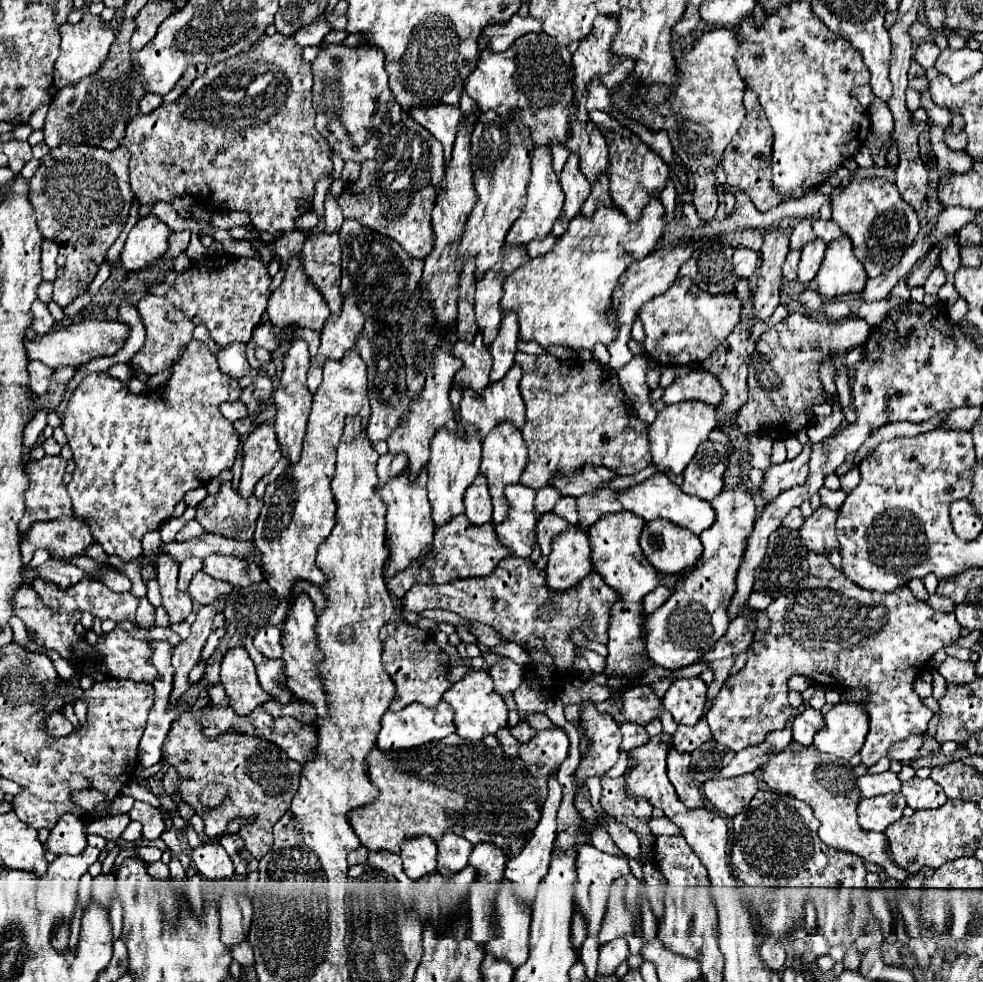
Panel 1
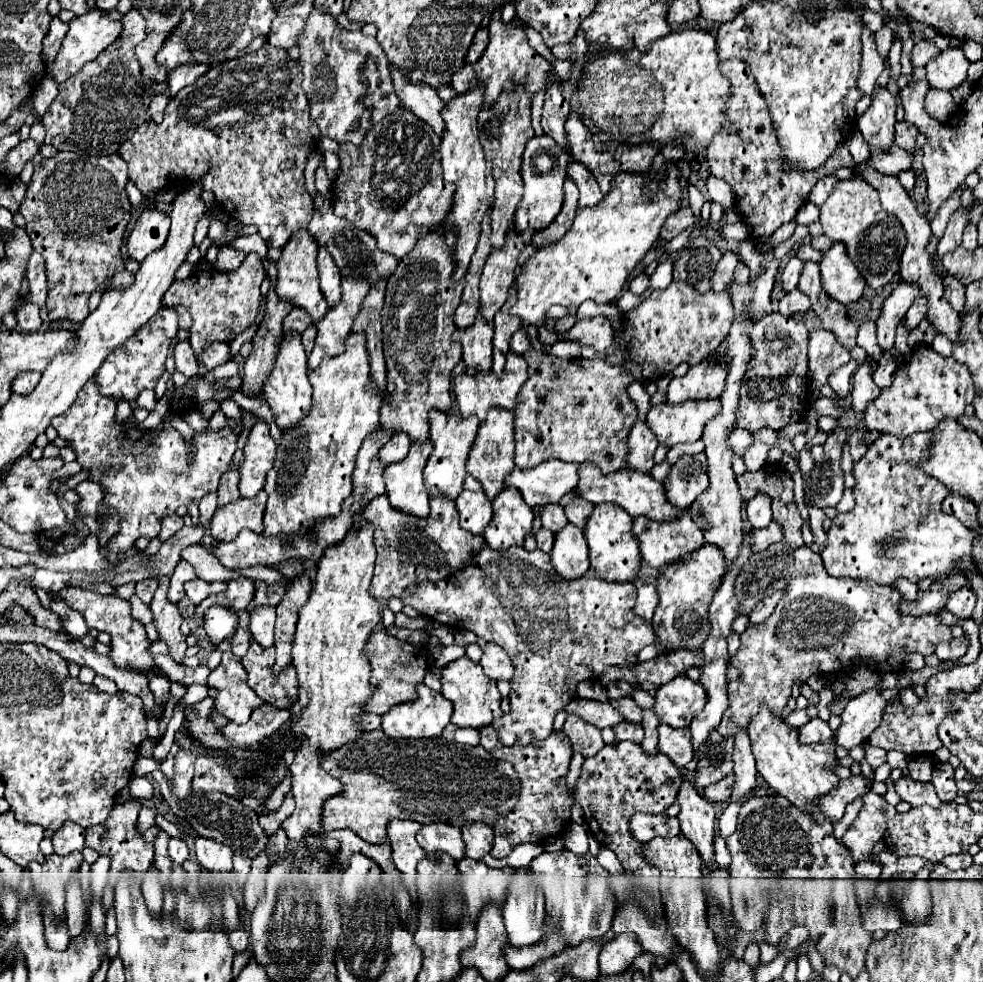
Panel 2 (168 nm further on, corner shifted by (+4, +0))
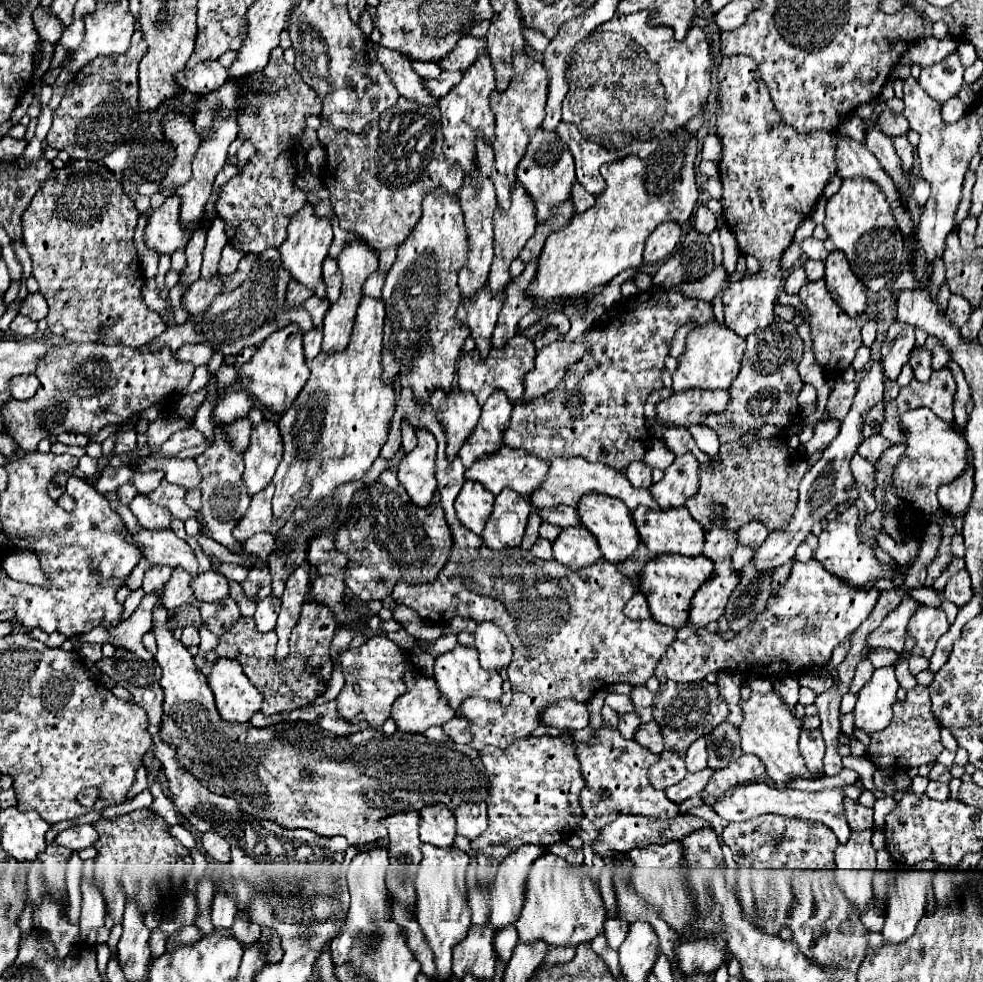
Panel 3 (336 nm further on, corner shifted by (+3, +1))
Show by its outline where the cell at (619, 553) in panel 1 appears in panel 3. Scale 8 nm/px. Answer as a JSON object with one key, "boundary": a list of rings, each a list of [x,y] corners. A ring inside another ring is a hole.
{"boundary":[[[588,493],[588,497],[584,497],[584,501],[580,501],[580,505],[576,505],[576,511],[580,511],[582,527],[586,527],[596,537],[604,559],[608,559],[612,563],[620,563],[620,561],[628,559],[640,545],[640,535],[632,521],[632,515],[630,515],[628,507],[624,507],[618,499],[612,499],[608,495],[600,495],[600,493]]]}

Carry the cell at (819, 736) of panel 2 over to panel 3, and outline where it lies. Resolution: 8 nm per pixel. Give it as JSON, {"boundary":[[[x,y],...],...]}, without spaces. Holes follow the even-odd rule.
{"boundary":[[[820,729],[802,731],[802,735],[800,735],[800,753],[802,753],[802,757],[808,765],[808,771],[816,777],[820,777],[822,771],[824,771],[824,763],[822,763],[824,751],[826,751],[826,745],[824,745]]]}

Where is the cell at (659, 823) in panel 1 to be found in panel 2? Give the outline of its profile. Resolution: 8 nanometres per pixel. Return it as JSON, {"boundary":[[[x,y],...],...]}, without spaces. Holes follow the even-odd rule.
{"boundary":[[[633,814],[631,818],[631,834],[633,838],[637,838],[639,842],[649,842],[655,836],[677,836],[679,834],[679,820],[677,818],[669,818],[665,814]]]}

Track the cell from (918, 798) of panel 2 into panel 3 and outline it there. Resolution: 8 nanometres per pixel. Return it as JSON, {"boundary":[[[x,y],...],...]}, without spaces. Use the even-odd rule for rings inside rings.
{"boundary":[[[930,781],[930,783],[928,783],[928,789],[926,789],[926,795],[928,795],[930,799],[936,799],[936,801],[946,801],[946,799],[950,799],[948,783]]]}

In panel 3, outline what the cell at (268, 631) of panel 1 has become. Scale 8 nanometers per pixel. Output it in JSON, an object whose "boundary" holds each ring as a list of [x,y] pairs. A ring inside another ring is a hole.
{"boundary":[[[266,597],[258,603],[258,609],[254,613],[254,621],[256,621],[256,627],[258,631],[266,633],[266,631],[272,631],[276,627],[276,617],[278,617],[278,611],[280,611],[280,599],[278,597]]]}

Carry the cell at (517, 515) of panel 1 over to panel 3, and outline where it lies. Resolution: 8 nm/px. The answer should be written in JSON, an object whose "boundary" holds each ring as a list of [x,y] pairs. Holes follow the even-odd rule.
{"boundary":[[[504,489],[496,495],[494,511],[484,527],[482,541],[492,549],[518,547],[528,523],[530,503],[512,489]]]}

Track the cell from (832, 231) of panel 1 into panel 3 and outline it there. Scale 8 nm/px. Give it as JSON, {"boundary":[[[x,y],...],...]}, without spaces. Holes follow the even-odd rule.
{"boundary":[[[808,237],[800,243],[800,249],[802,249],[802,255],[806,255],[808,259],[816,259],[816,261],[824,261],[828,257],[828,251],[824,249],[824,243],[814,239],[814,237]]]}

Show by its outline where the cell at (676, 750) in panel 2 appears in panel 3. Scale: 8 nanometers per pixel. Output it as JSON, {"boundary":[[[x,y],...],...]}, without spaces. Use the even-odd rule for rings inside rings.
{"boundary":[[[656,721],[650,723],[640,723],[640,729],[636,729],[636,739],[642,747],[650,749],[652,753],[662,753],[664,745],[662,745],[662,735],[660,735],[660,727]]]}

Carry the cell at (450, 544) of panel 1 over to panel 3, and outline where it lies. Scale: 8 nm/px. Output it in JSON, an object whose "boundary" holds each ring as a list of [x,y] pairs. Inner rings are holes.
{"boundary":[[[386,469],[376,479],[376,485],[358,489],[350,505],[358,507],[358,517],[352,515],[350,525],[346,523],[340,527],[336,533],[336,549],[350,559],[344,581],[358,599],[380,601],[392,593],[392,587],[398,581],[430,583],[436,579],[452,549],[452,535],[444,519],[438,491],[428,507],[416,507],[396,473]],[[352,527],[360,527],[360,531],[354,529],[352,533]]]}

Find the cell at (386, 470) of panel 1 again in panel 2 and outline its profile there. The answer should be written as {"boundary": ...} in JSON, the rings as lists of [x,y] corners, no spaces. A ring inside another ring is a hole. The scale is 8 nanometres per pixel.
{"boundary":[[[395,434],[381,450],[379,450],[379,460],[389,466],[389,464],[395,464],[395,462],[401,462],[407,452],[409,452],[409,446],[411,446],[411,440],[407,434]]]}

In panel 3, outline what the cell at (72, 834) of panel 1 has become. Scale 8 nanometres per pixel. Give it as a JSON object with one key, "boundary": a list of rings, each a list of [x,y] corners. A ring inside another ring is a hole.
{"boundary":[[[76,825],[76,827],[64,829],[56,835],[56,843],[62,847],[68,847],[72,851],[92,847],[96,841],[98,841],[98,833],[92,825]]]}

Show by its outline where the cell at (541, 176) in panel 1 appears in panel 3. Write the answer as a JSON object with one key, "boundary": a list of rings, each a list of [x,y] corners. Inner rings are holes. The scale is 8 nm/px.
{"boundary":[[[542,127],[536,129],[536,133],[532,135],[528,151],[524,159],[518,163],[516,175],[518,175],[520,185],[534,197],[538,223],[544,223],[550,217],[550,211],[570,197],[572,183],[576,181],[574,161],[572,161],[572,153],[568,145],[562,145],[556,131],[544,131]]]}

